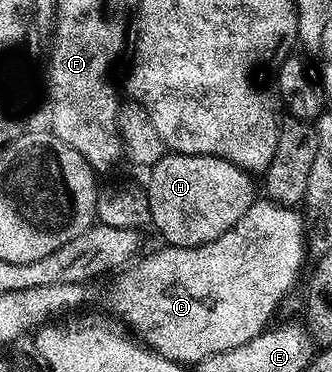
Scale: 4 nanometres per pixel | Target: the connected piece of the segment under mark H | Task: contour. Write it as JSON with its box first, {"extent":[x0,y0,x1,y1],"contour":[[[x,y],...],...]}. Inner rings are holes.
{"extent":[145,154,257,248],"contour":[[[168,154],[150,165],[151,177],[145,183],[145,191],[149,198],[151,211],[151,224],[161,235],[166,243],[173,248],[196,248],[205,242],[213,242],[225,234],[225,230],[232,228],[249,210],[249,206],[257,199],[252,173],[246,168],[238,168],[233,162],[223,160],[220,156],[181,156]]]}

